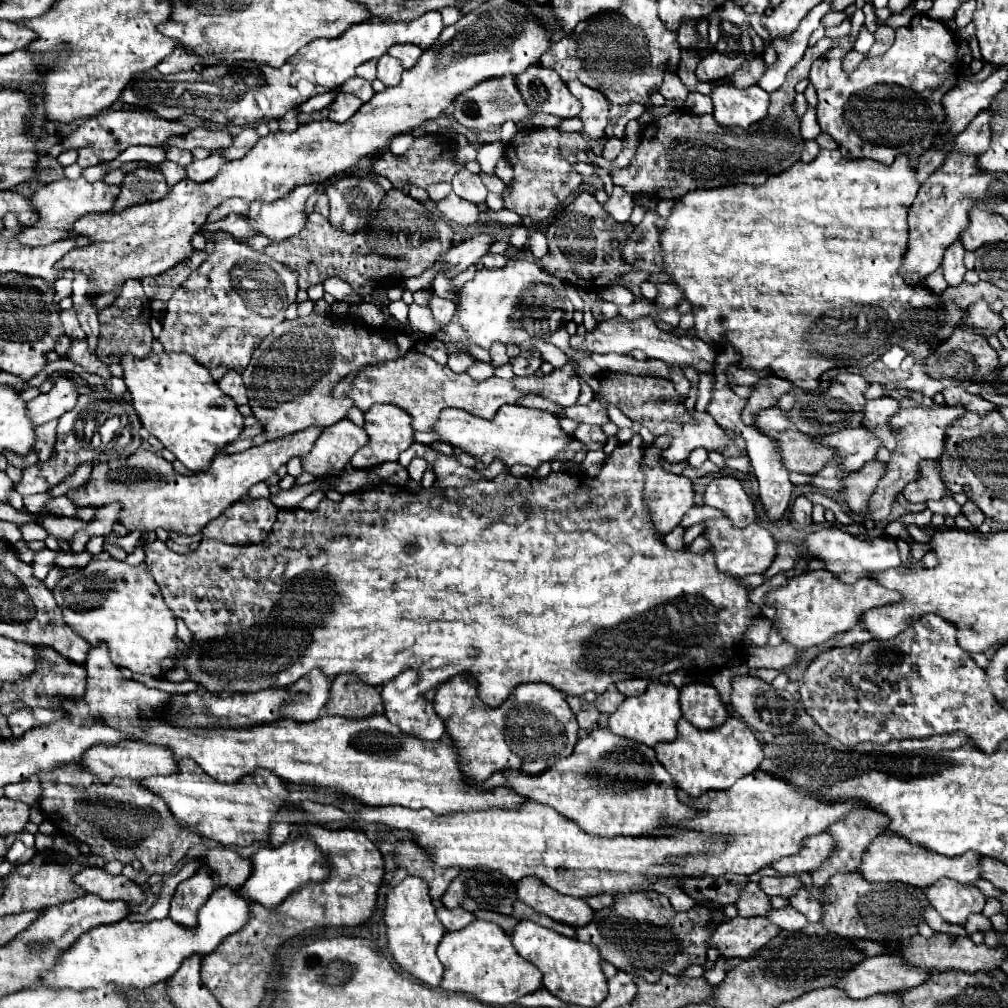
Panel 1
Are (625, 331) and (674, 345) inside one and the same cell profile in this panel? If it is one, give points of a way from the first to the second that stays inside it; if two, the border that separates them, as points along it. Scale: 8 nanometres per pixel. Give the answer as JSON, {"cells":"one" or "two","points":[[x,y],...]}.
{"cells":"one","points":[[664,347]]}

